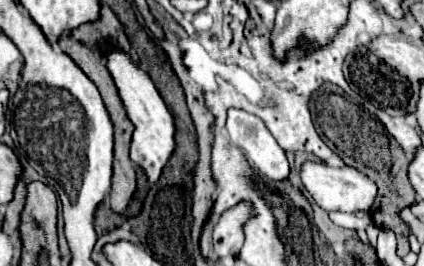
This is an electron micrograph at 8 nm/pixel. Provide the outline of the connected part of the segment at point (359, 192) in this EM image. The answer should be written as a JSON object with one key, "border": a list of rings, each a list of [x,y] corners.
{"border":[[[306,160],[300,168],[300,178],[304,188],[310,192],[314,202],[324,208],[324,210],[340,210],[340,212],[354,212],[354,210],[370,210],[374,196],[376,196],[376,184],[358,172],[352,166],[342,166],[342,168],[332,168],[326,162],[312,162]]]}

